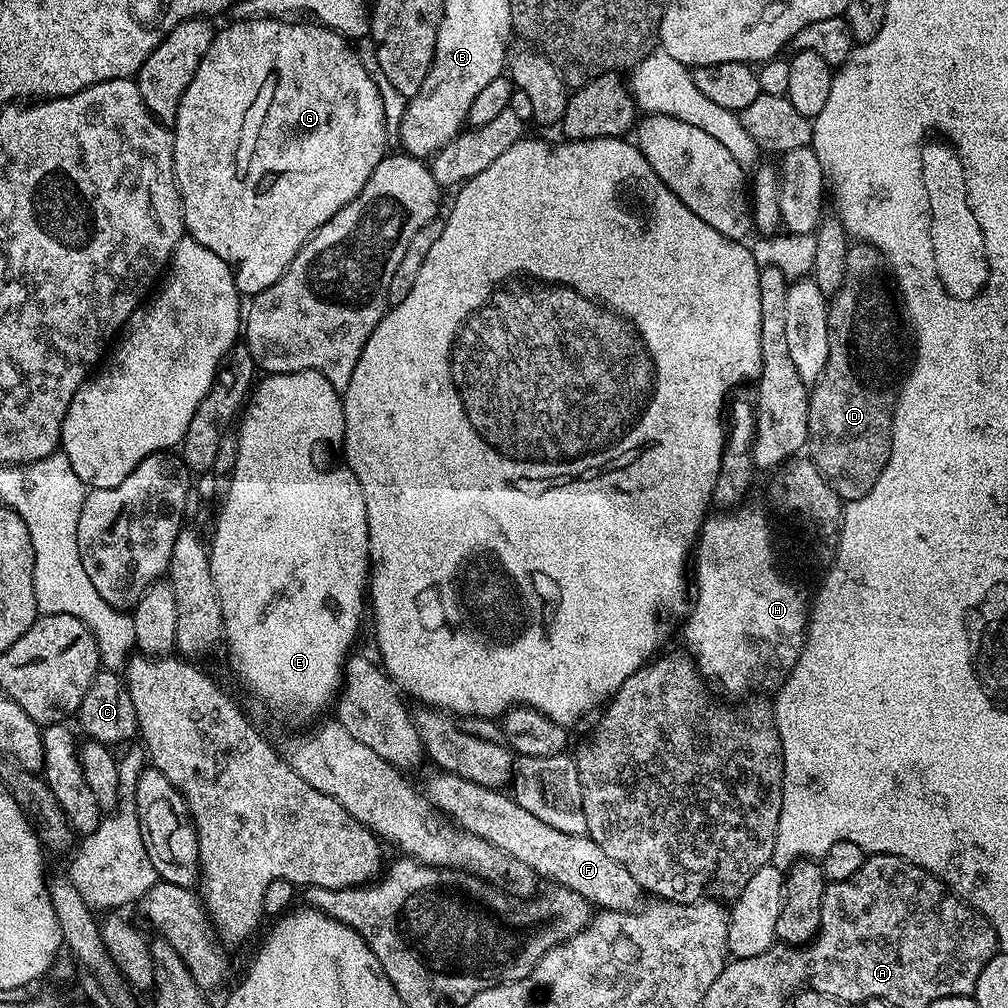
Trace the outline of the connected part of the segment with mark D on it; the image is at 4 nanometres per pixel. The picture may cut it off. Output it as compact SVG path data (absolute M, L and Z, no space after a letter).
M853 243L846 254L846 278L828 305L830 354L826 358L826 370L822 370L808 394L806 445L807 455L844 502L870 494L890 458L894 410L914 359L914 333L900 305L901 300L898 281L885 256L872 244Z

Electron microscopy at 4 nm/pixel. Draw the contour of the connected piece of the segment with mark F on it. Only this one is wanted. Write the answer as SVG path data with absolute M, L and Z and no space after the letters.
M439 770L433 773L428 780L428 789L426 789L428 803L436 809L439 815L447 818L462 831L474 834L498 846L498 850L506 850L506 854L518 858L518 862L526 862L526 866L530 866L539 877L546 876L552 880L550 882L553 885L568 888L574 894L582 894L582 898L586 898L588 903L597 909L606 912L635 912L641 907L642 890L638 882L634 882L630 870L626 870L622 862L614 862L614 858L610 858L610 854L605 854L602 846L598 846L598 842L591 840L588 835L562 834L562 830L554 830L554 826L546 826L546 822L534 818L530 810L518 806L518 802L512 799L507 791L478 786L478 782L458 778L458 774Z

